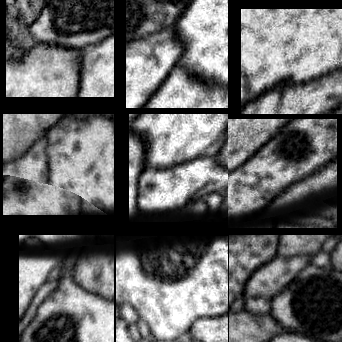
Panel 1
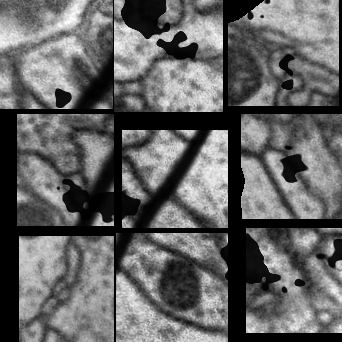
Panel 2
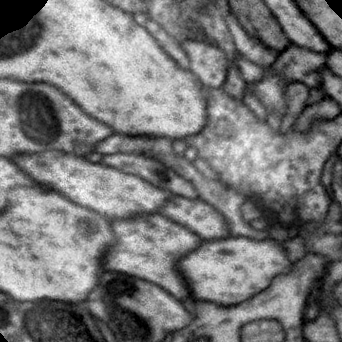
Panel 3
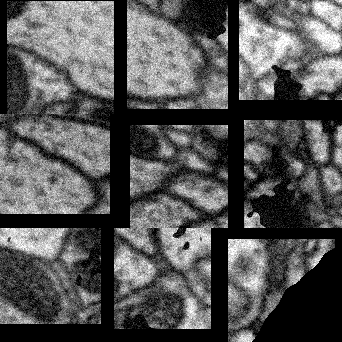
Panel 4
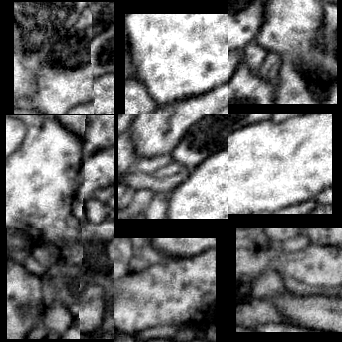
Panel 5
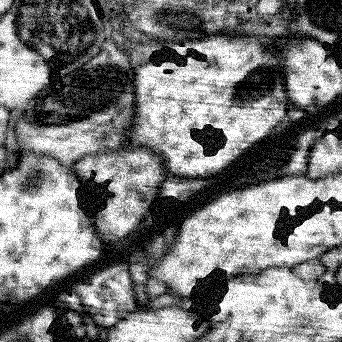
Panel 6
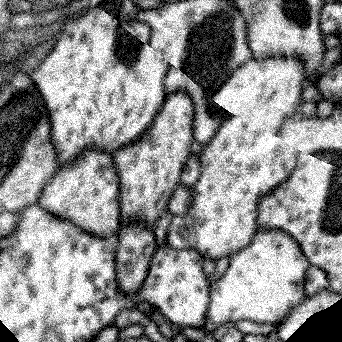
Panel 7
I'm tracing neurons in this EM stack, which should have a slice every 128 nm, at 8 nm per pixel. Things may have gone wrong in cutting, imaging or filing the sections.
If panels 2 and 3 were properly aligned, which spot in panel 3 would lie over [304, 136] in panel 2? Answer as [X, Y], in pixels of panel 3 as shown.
[288, 70]

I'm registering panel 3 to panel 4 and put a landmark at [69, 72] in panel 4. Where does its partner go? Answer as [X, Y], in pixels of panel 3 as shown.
[100, 104]

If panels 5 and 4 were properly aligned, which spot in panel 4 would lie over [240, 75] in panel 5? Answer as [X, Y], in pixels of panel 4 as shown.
[46, 116]

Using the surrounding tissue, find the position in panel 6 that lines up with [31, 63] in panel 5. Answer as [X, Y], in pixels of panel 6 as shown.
[50, 99]

